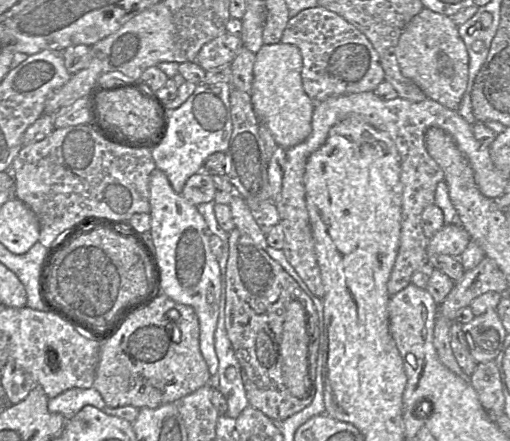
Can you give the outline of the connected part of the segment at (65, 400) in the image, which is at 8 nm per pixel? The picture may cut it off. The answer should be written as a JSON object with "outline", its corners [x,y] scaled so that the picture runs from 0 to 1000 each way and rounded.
{"outline":[[[147,878],[96,905],[94,930],[102,937],[118,937],[135,952],[169,918],[186,921],[196,930],[210,921],[198,893],[184,878],[171,882]]]}

